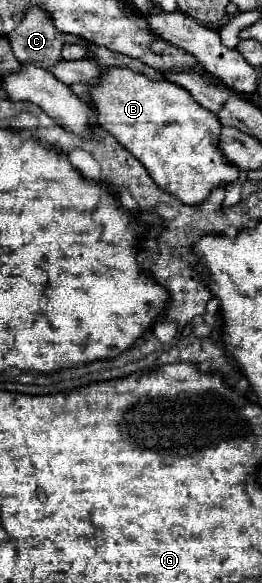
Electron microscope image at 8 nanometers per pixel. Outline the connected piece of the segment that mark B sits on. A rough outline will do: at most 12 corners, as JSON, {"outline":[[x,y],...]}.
{"outline":[[122,67],[90,85],[96,123],[196,205],[238,179],[220,121]]}

